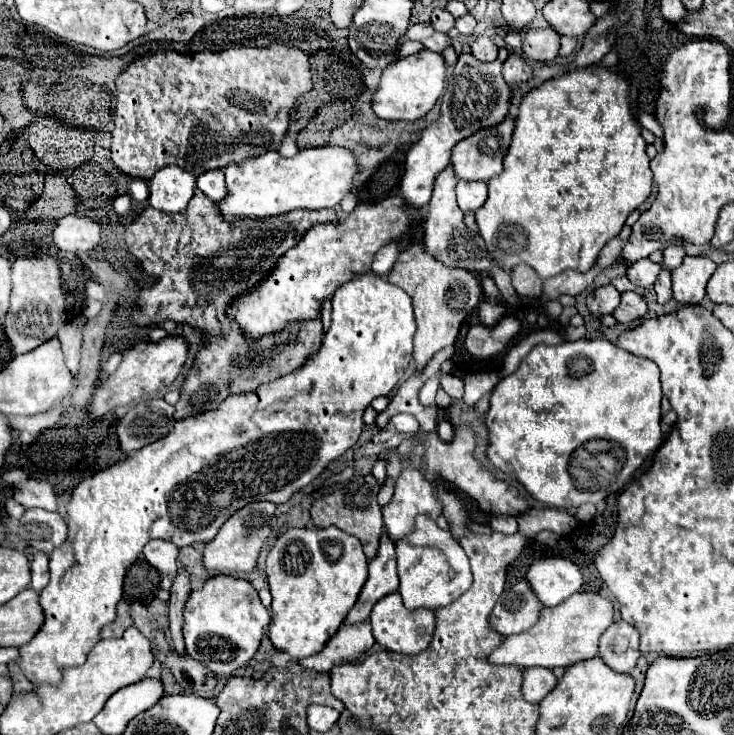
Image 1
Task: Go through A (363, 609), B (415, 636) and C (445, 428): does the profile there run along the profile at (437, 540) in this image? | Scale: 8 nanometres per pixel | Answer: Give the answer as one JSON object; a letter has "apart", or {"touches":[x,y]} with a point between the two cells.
{"A":{"touches":[396,566]},"B":{"touches":[411,609]},"C":"apart"}

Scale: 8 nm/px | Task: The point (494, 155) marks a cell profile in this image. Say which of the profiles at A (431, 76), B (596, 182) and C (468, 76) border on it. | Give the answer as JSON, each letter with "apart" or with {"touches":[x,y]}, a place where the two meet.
{"A":"apart","B":{"touches":[507,149]},"C":{"touches":[476,131]}}

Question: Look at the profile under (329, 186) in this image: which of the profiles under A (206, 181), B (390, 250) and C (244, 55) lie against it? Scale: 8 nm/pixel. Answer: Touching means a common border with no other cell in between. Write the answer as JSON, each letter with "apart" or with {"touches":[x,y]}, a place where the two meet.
{"A":{"touches":[225,186]},"B":"apart","C":{"touches":[250,157]}}

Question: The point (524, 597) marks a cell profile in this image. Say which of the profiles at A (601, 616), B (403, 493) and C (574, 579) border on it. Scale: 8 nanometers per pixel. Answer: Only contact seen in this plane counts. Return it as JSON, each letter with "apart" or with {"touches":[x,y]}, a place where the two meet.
{"A":{"touches":[529,627]},"B":"apart","C":{"touches":[533,591]}}

